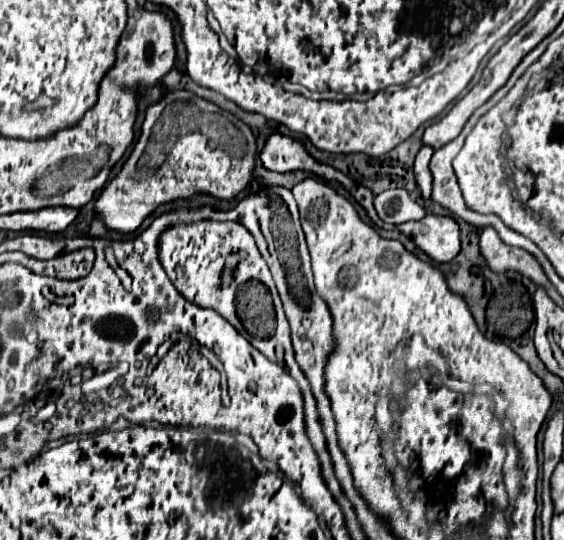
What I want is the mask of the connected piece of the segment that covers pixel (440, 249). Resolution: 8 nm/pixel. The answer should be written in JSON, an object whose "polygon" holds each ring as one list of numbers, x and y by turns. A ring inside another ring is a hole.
{"polygon":[[427,214,419,222,407,222,395,228,409,234,415,246,439,264,451,262,459,254,459,226,453,218]]}

